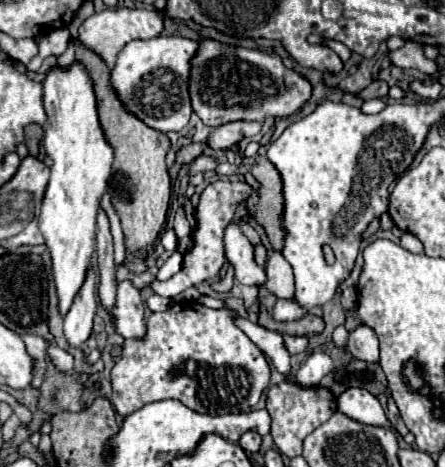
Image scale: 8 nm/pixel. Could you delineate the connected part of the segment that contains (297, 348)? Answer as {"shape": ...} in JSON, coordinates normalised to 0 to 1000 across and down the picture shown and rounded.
{"shape":[[[636,719],[636,737],[649,758],[672,758],[690,745],[694,724],[690,719]]]}

